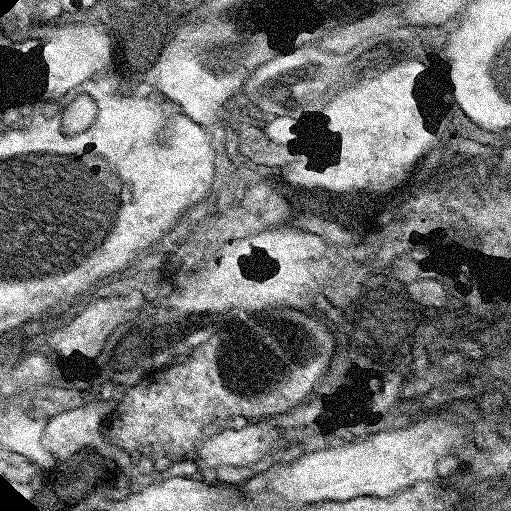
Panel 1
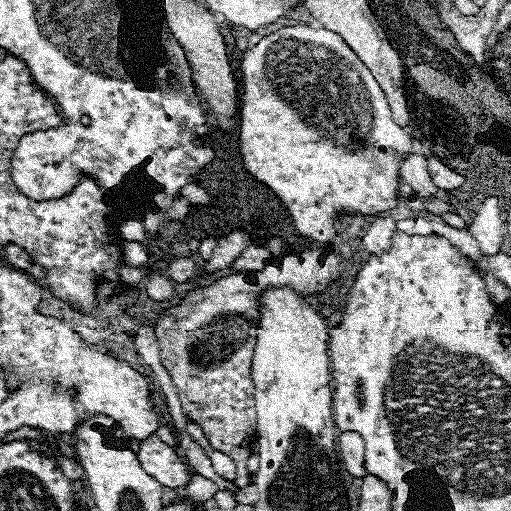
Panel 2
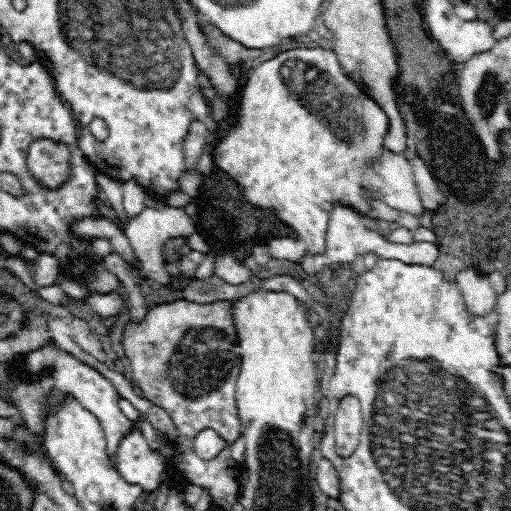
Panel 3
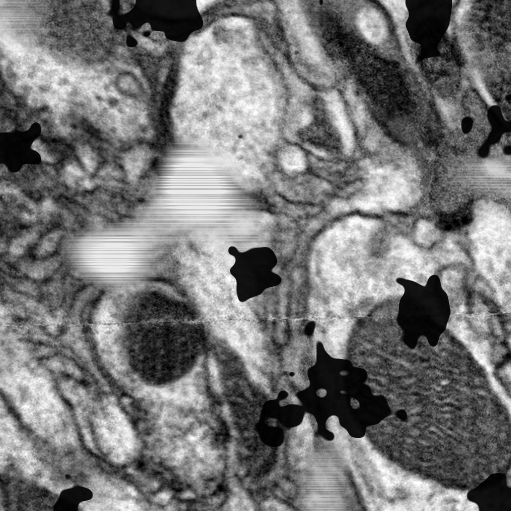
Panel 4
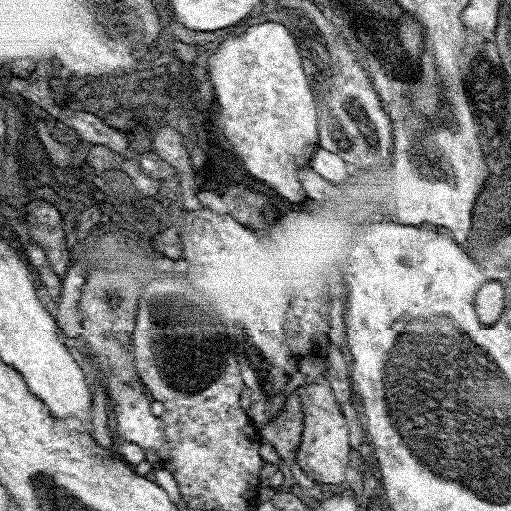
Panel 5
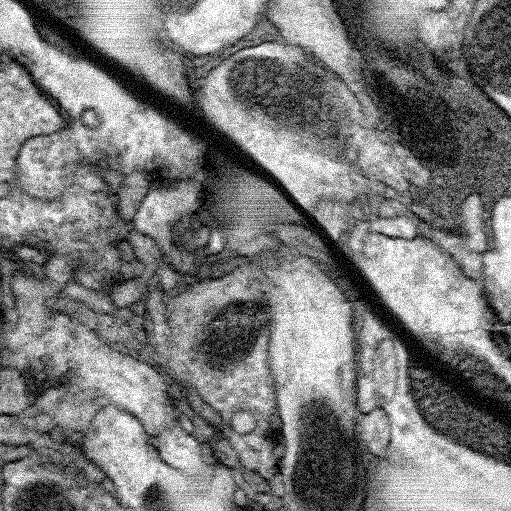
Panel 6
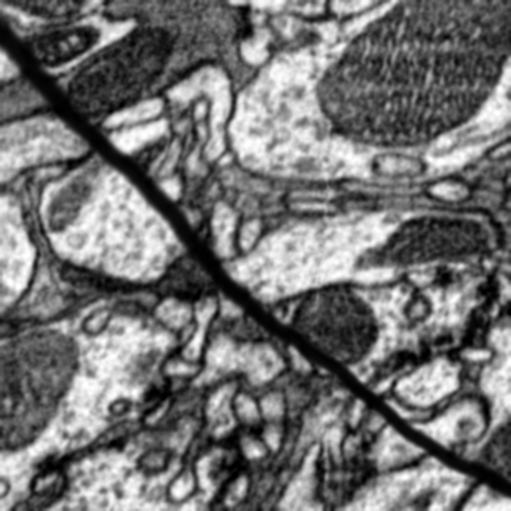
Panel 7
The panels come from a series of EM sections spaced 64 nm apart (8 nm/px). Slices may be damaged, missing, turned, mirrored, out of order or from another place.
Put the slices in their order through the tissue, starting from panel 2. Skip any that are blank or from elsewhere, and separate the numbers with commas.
2, 6, 3, 7, 4, 1, 5

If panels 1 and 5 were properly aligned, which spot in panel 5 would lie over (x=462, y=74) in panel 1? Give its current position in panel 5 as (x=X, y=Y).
(x=244, y=4)

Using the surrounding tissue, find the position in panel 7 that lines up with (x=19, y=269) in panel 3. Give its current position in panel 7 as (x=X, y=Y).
(x=262, y=484)

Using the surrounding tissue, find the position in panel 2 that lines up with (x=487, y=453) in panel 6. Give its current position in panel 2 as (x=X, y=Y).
(x=456, y=486)

